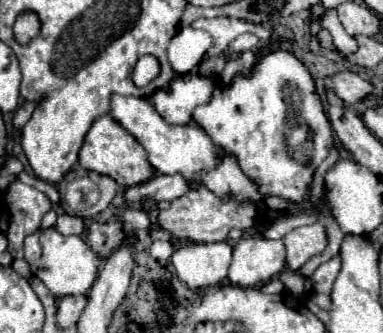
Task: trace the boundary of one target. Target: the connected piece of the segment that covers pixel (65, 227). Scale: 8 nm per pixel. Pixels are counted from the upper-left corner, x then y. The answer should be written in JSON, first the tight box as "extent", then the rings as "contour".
{"extent":[54,213,84,235],"contour":[[[62,213],[62,215],[58,215],[58,221],[56,221],[54,229],[62,235],[80,235],[84,231],[84,221],[80,217]]]}

